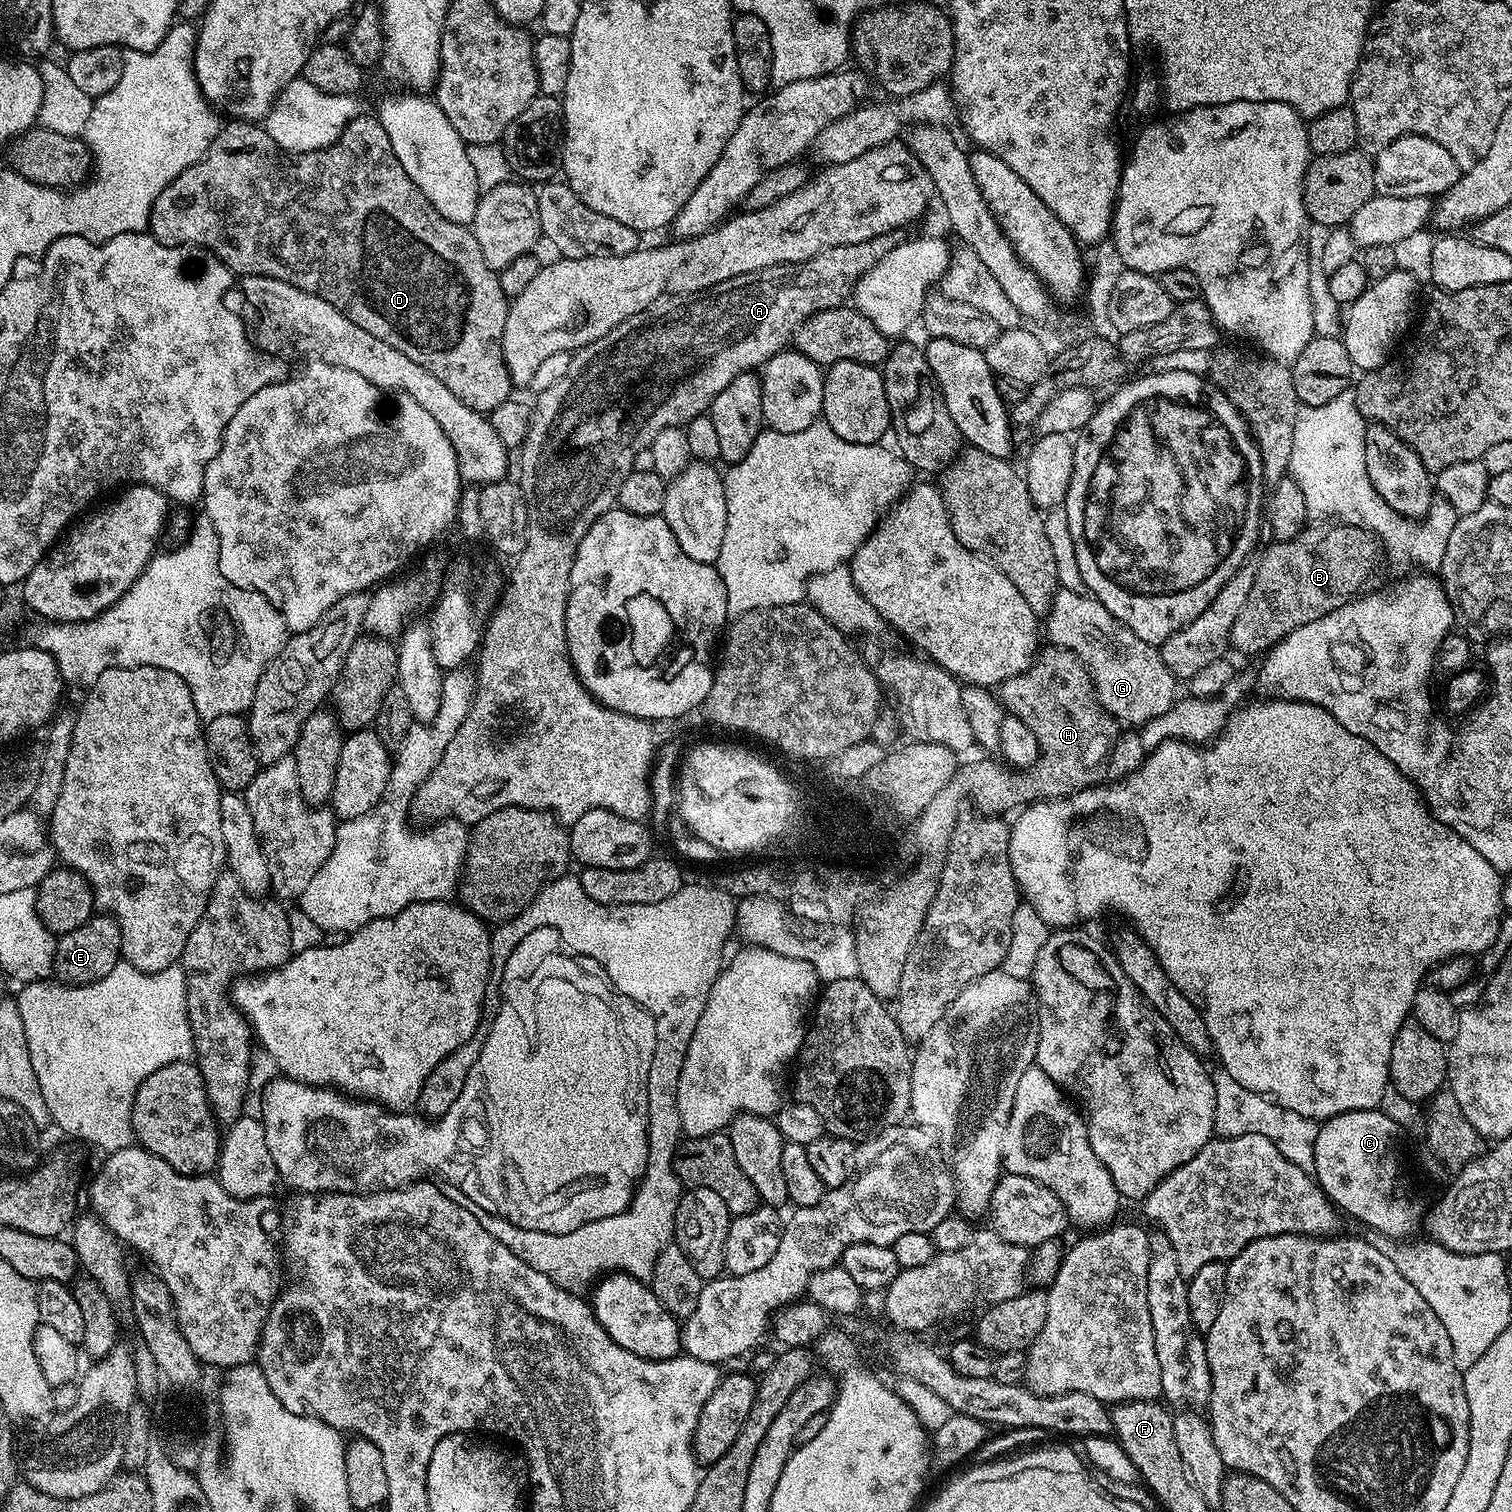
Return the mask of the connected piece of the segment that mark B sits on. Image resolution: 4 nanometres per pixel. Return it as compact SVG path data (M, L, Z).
M1328 522L1319 526L1321 528L1305 527L1293 540L1269 543L1264 557L1258 560L1254 590L1250 590L1246 606L1242 606L1242 610L1238 610L1238 618L1234 618L1230 641L1233 649L1237 648L1248 656L1254 655L1255 652L1267 653L1272 645L1288 637L1298 626L1316 624L1331 612L1339 613L1361 595L1359 592L1367 586L1368 579L1375 574L1376 567L1380 564L1382 545L1379 539L1363 526L1348 526L1345 527L1348 528L1345 532L1340 529L1343 527L1333 526Z

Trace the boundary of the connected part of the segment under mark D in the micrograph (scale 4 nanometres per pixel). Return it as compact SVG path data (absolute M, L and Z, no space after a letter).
M375 115L356 116L331 146L313 152L283 152L263 127L252 122L225 123L214 142L210 142L204 157L194 166L182 170L182 174L178 174L178 178L174 178L174 182L170 182L170 186L158 194L150 210L147 231L163 244L204 248L217 256L233 274L241 277L272 276L275 280L290 282L290 286L298 286L298 290L306 290L330 302L338 311L346 314L354 326L370 330L374 338L382 338L382 342L394 346L394 350L402 350L406 358L418 362L422 370L430 370L430 374L434 374L442 386L447 386L457 398L462 398L462 402L474 410L489 414L513 395L514 385L502 358L502 330L506 326L510 297L502 290L497 269L486 266L486 258L482 258L482 246L478 246L478 238L474 238L471 227L442 218L442 214L430 206L426 194L414 186L410 174L402 170L402 162L398 162L390 146L390 138Z

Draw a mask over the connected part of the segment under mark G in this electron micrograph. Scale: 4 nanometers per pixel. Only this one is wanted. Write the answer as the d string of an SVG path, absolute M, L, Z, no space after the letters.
M1060 588L1056 597L1052 599L1052 609L1046 613L1046 620L1048 620L1048 636L1052 639L1049 641L1055 647L1070 650L1082 661L1092 675L1098 702L1111 716L1115 716L1121 725L1142 726L1158 718L1158 714L1166 714L1166 710L1170 710L1170 706L1176 703L1178 680L1168 669L1166 662L1162 662L1159 647L1142 642L1138 634L1134 634L1126 625L1118 622L1118 618L1114 618L1114 614L1110 614L1110 610L1106 610L1106 606L1102 606L1102 602L1098 602L1095 596Z

